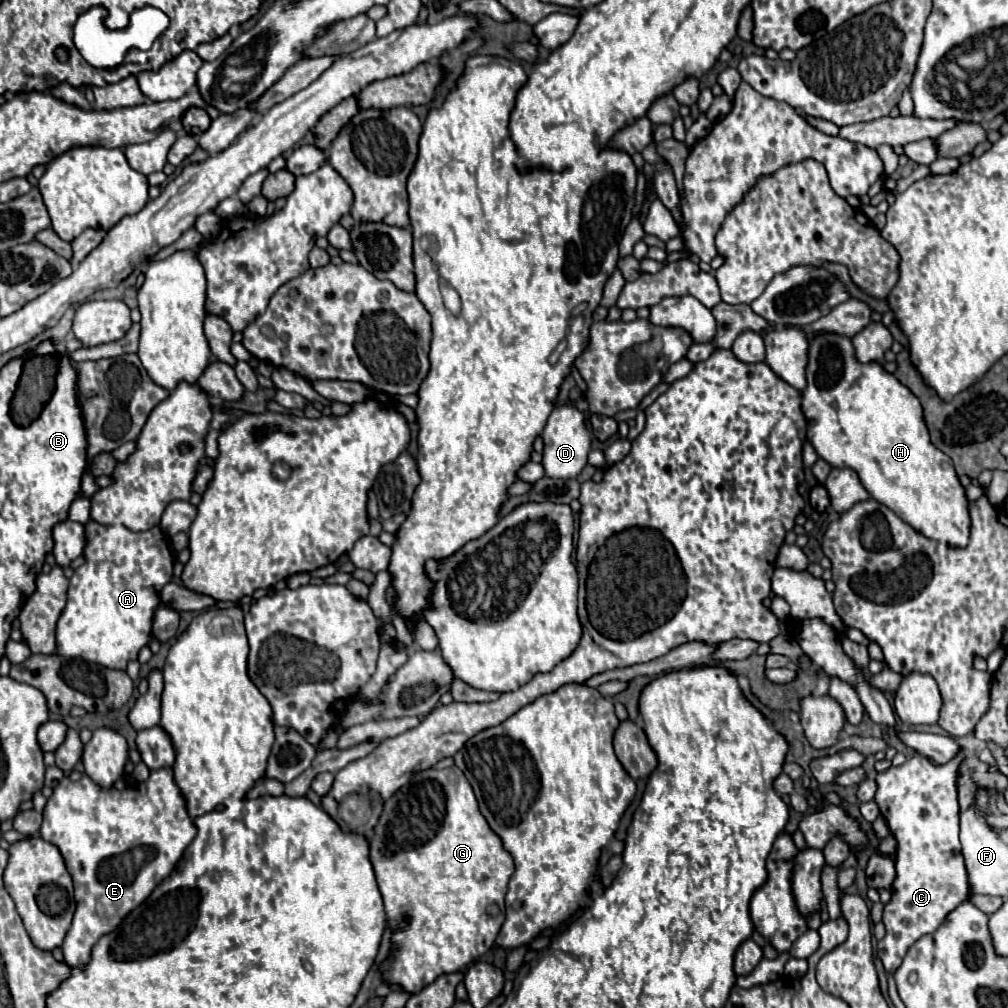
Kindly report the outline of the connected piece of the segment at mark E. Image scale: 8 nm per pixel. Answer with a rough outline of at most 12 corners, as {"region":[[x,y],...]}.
{"region":[[172,767],[124,791],[64,777],[40,835],[74,879],[84,969],[196,829]]}

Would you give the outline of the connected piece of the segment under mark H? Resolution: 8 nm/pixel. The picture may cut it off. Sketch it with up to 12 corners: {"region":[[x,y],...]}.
{"region":[[810,337],[808,441],[926,537],[966,545],[920,399],[852,337]]}

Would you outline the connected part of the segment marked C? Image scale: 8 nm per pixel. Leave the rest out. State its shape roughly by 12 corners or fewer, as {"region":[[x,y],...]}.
{"region":[[960,757],[876,775],[896,847],[888,975],[970,899]]}

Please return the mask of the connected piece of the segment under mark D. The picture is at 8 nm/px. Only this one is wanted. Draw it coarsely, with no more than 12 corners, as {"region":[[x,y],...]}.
{"region":[[572,403],[556,405],[542,433],[544,469],[576,477],[588,463],[590,431]]}

